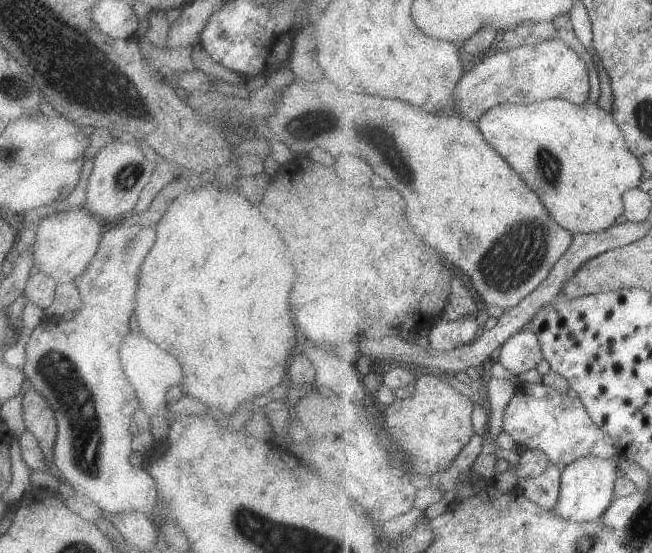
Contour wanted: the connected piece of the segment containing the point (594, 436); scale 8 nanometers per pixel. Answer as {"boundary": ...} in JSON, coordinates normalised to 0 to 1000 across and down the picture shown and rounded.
{"boundary":[[[798,689],[784,727],[775,736],[771,778],[793,805],[810,812],[827,812],[839,819],[848,841],[868,844],[879,834],[897,826],[933,830],[948,821],[948,810],[910,758],[879,702],[859,707],[836,691],[808,693]]]}

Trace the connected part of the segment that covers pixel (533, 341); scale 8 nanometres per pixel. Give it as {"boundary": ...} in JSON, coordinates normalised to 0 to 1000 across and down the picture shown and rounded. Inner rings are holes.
{"boundary":[[[807,593],[790,602],[765,629],[761,649],[790,678],[821,665],[834,647],[834,637],[824,606]]]}

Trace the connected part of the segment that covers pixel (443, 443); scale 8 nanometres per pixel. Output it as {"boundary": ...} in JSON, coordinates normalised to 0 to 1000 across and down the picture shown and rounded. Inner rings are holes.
{"boundary":[[[646,678],[638,691],[637,707],[623,722],[604,722],[589,740],[594,774],[606,792],[606,803],[624,821],[627,852],[663,864],[686,850],[701,823],[725,792],[725,720],[707,712],[695,698],[676,691],[670,678]]]}

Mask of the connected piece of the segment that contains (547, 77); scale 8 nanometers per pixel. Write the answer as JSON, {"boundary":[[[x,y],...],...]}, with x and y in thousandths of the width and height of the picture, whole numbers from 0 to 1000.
{"boundary":[[[857,67],[814,83],[781,81],[771,94],[756,96],[756,101],[738,108],[712,134],[696,170],[699,204],[692,208],[732,222],[752,195],[775,186],[813,190],[860,175],[894,190],[902,184],[906,166],[902,108],[900,94],[888,81],[885,89],[879,89]]]}

